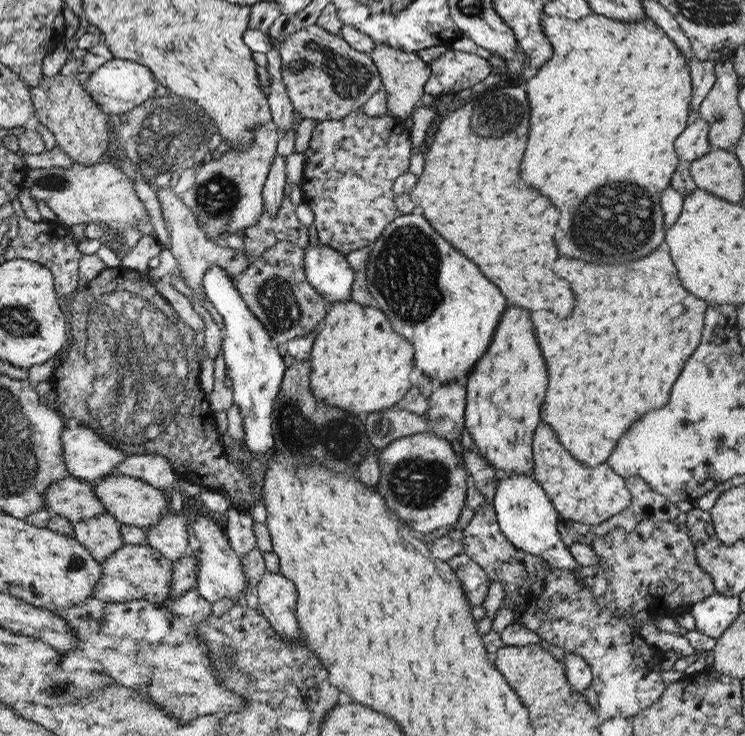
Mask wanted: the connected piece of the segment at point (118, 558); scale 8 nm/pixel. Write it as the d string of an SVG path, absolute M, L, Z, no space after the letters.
M123 545L100 562L101 575L93 585L91 597L101 602L122 603L130 600L146 600L153 604L161 604L167 598L171 585L171 565L156 549L145 545Z

